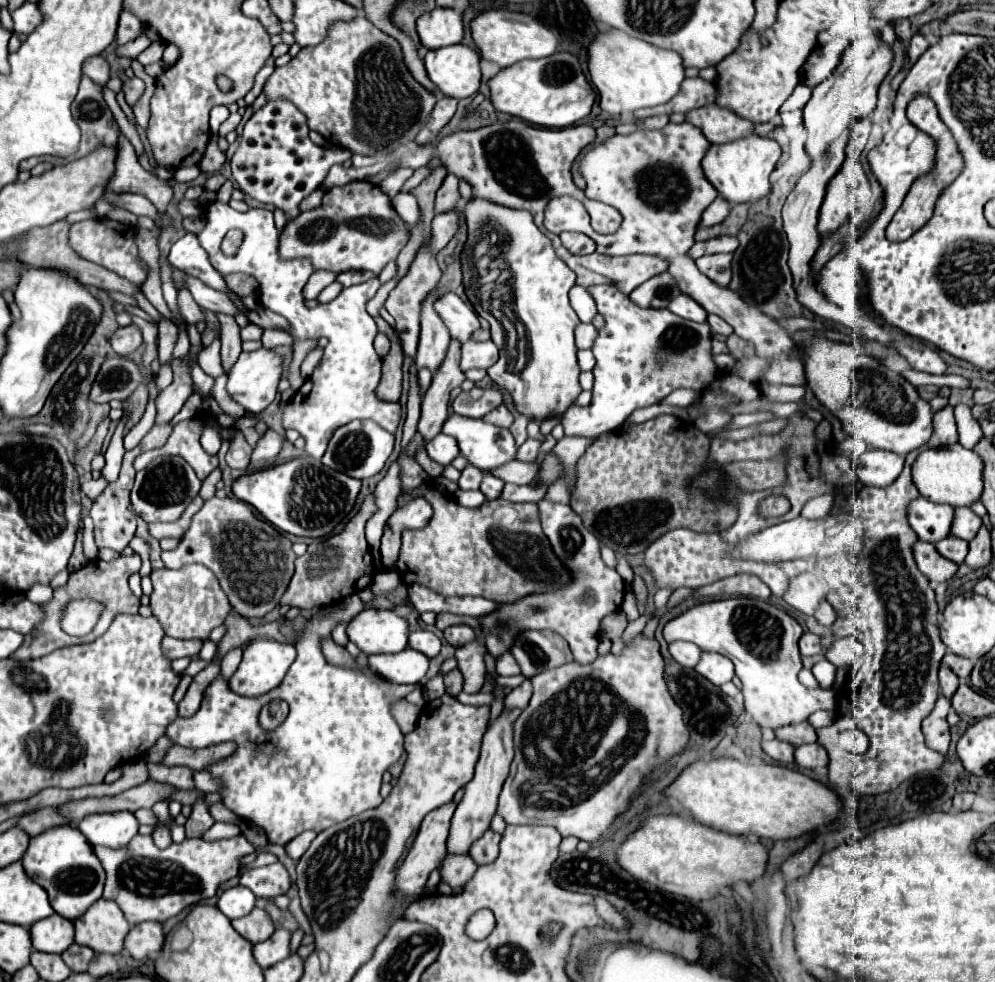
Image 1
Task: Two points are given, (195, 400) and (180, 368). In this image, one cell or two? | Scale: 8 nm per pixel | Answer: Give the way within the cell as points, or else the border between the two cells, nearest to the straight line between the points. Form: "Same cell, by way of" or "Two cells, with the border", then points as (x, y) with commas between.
Two cells, with the border (170, 423), (174, 419), (174, 416), (176, 416), (176, 414), (180, 412), (182, 406), (185, 404), (187, 399), (193, 394), (193, 392)

